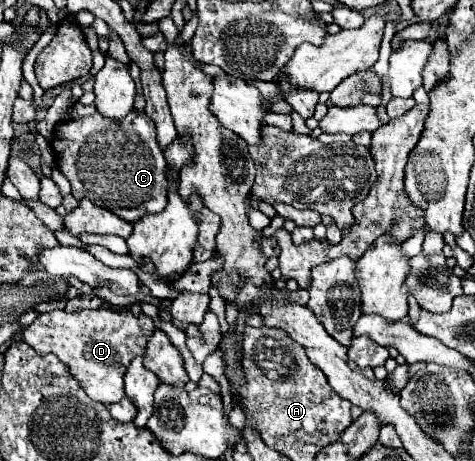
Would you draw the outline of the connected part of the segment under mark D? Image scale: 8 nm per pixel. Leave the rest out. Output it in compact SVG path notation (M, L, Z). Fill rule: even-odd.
M105 307L81 309L75 313L67 313L65 309L61 309L40 314L29 327L23 329L23 341L41 355L55 353L91 399L111 405L125 397L125 371L137 355L145 353L153 331L153 319L143 313L135 317L131 311L119 313L115 309Z

